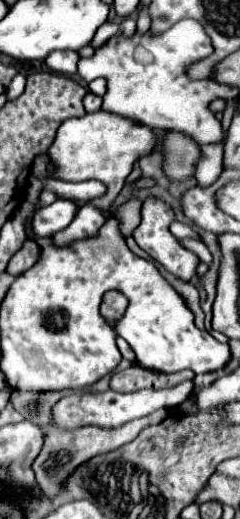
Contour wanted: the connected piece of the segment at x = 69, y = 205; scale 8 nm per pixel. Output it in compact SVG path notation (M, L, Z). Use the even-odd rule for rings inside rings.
M55 200L49 206L43 206L35 212L35 228L37 228L37 236L53 236L59 230L67 228L71 224L71 220L75 218L77 206L69 200Z

